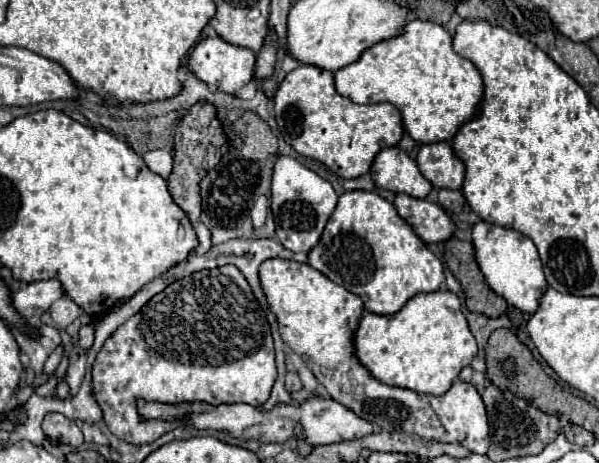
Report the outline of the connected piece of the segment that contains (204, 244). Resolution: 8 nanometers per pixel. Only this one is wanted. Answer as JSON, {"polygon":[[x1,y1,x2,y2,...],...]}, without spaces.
{"polygon":[[198,222,194,226,194,230,196,230,196,236,198,236,198,248,194,250,194,254,206,254,210,250,210,246,212,246,212,242,210,242,210,230,202,222]]}

